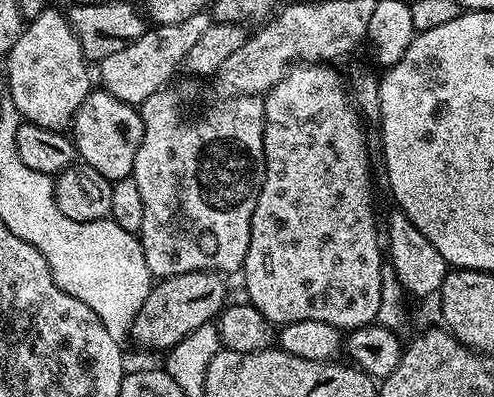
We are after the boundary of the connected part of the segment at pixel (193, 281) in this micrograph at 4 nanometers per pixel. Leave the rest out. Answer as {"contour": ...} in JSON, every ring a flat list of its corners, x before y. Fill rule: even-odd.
{"contour":[[193,271,158,279,151,286,144,305,140,305,140,313,136,313,132,321,129,338,159,353,169,351,184,341,188,333,200,329,200,325,217,320,222,314,222,308,227,306,228,290,228,284,222,279,225,278,216,271]]}

